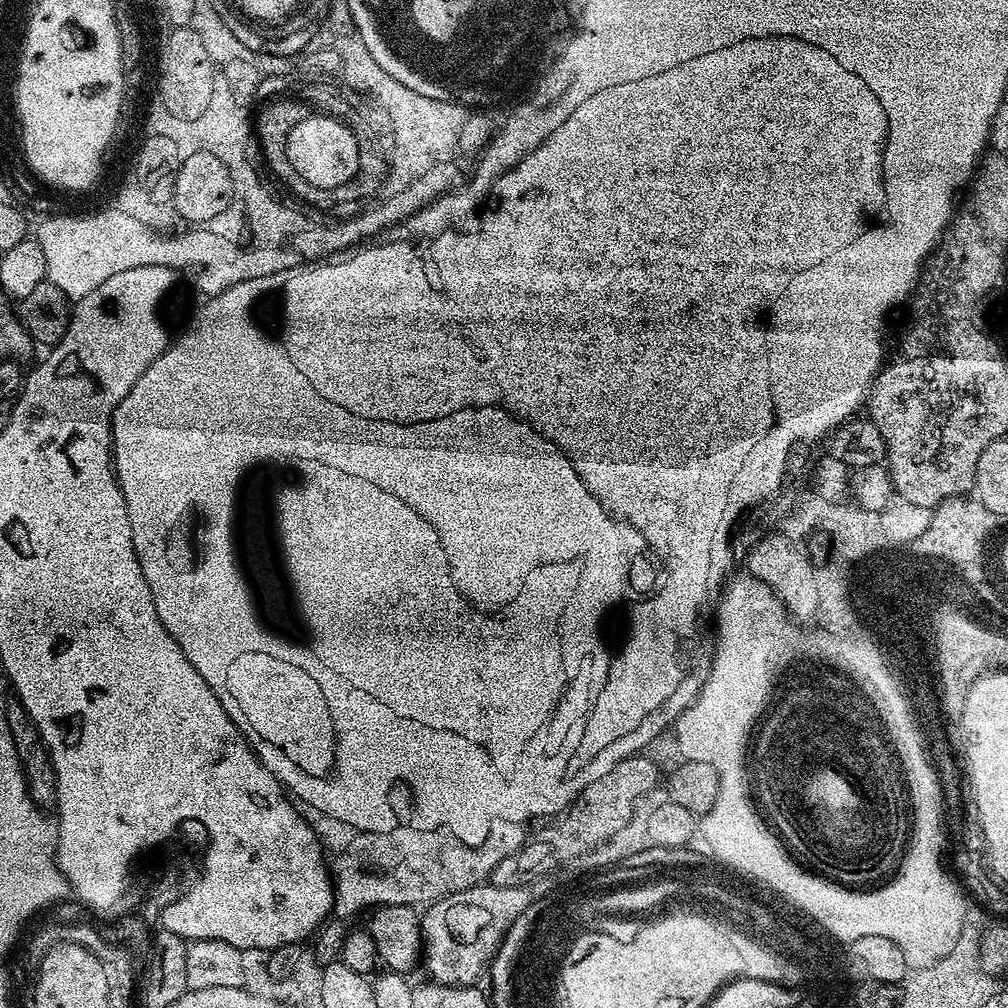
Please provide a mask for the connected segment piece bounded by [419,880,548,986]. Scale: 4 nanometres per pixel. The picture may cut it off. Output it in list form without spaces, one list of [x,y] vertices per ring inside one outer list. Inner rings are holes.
[[[531,880],[522,886],[494,886],[490,882],[485,882],[433,901],[423,911],[419,921],[422,962],[431,975],[429,977],[439,984],[473,985],[477,976],[482,975],[483,972],[485,975],[486,969],[491,965],[493,956],[499,950],[500,944],[514,920],[531,904],[542,899],[547,890],[546,880]]]

